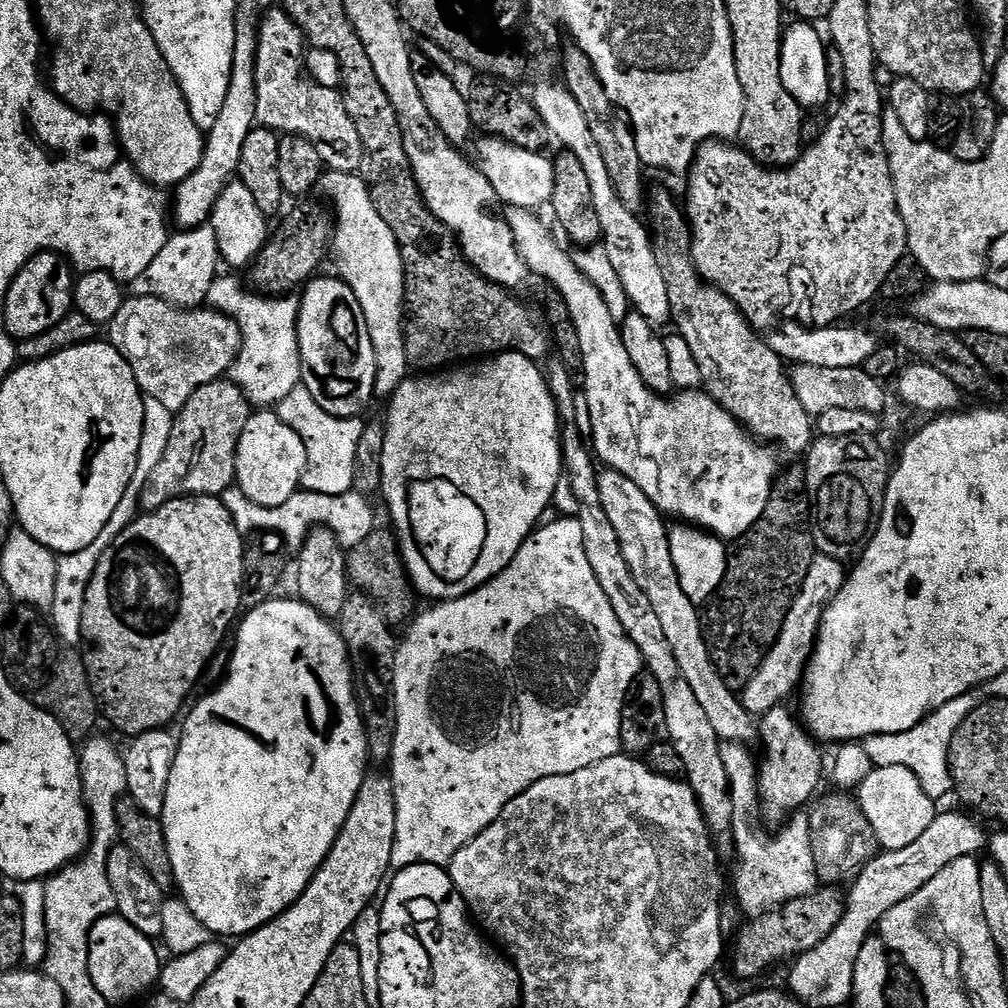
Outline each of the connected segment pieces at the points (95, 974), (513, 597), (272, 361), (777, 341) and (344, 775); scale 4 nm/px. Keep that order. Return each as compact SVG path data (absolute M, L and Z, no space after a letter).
M113 914L98 918L90 930L88 939L88 965L90 978L106 998L109 1005L124 1004L135 996L143 997L147 988L156 988L160 979L162 959L156 953L153 937L147 936L131 925L126 918Z
M561 518L554 526L537 527L526 542L514 554L510 566L495 576L489 584L483 584L468 596L456 600L445 600L432 606L429 612L421 611L407 625L408 633L402 636L392 661L394 694L396 695L396 737L392 747L390 775L396 787L396 833L392 851L392 868L399 870L415 864L451 865L454 854L462 850L490 826L502 814L504 807L518 794L522 794L534 782L542 778L554 778L574 774L606 758L621 755L620 723L624 700L628 696L634 678L642 671L642 661L638 646L628 640L606 590L598 586L594 569L586 558L586 546L582 546L582 526L579 519Z
M217 275L210 286L206 304L207 307L231 316L240 327L242 346L238 358L231 366L230 378L246 394L249 404L260 410L271 409L280 404L282 398L286 398L286 394L290 394L302 384L298 346L300 301L292 294L269 298L255 291L248 292L249 285L244 285L236 277L239 275L224 275Z
M782 324L773 327L767 333L766 339L770 350L774 350L774 354L778 354L781 360L792 366L805 364L806 366L825 368L826 370L863 368L866 358L870 358L870 354L874 354L874 350L878 347L875 334L867 332L864 328L840 328L844 326L811 326L812 328L807 328L804 324Z
M273 598L262 606L251 609L247 613L248 617L239 621L240 633L236 636L236 649L232 652L228 677L217 692L210 693L196 705L193 703L192 713L190 708L183 717L184 733L179 733L174 766L170 770L170 782L166 786L166 806L162 810L162 823L170 862L176 875L176 888L196 919L217 937L243 938L263 924L269 924L275 916L287 912L290 905L295 904L316 877L316 871L324 865L324 859L330 854L370 768L368 739L360 713L358 689L347 642L340 636L339 627L314 606L305 604L299 598L280 599Z

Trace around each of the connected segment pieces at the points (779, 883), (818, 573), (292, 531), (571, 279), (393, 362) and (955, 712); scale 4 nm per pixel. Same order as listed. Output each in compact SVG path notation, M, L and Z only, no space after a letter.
M740 742L721 743L722 763L726 765L726 778L728 779L728 789L732 795L732 805L734 814L732 815L731 837L736 838L736 897L739 904L749 904L753 908L753 913L763 914L781 906L789 904L794 898L809 896L818 887L816 879L816 863L812 853L812 828L808 825L808 816L796 814L788 821L788 825L781 830L777 836L768 837L766 833L760 832L756 825L756 807L761 807L760 790L757 787L758 764L752 761L752 756L747 752L745 745Z
M819 554L812 559L810 570L806 573L806 582L802 582L802 590L796 595L786 614L786 622L782 626L782 634L778 634L778 642L774 642L770 654L766 654L754 678L750 678L750 682L742 689L744 708L753 717L760 718L765 712L783 705L788 700L787 696L799 684L801 687L812 658L812 650L816 647L816 635L820 633L824 612L842 590L845 579L845 561Z
M232 485L221 496L223 504L231 512L235 525L241 535L249 536L258 531L274 531L283 538L285 547L292 552L298 552L309 533L316 527L330 528L339 538L339 542L347 550L359 548L376 527L374 525L375 507L369 497L362 496L356 491L341 495L326 495L303 489L291 495L278 507L258 506L251 502L246 494L236 485Z
M509 207L507 211L506 219L512 228L514 242L528 264L529 273L536 275L537 272L538 275L545 276L560 291L560 296L568 307L565 308L566 315L576 327L576 337L584 359L582 400L583 403L584 400L588 403L588 420L592 423L590 444L595 455L601 461L604 459L604 464L609 469L630 478L665 515L672 514L676 516L675 519L702 528L725 542L733 542L740 535L746 534L752 517L759 516L760 508L766 507L778 479L776 456L771 452L773 449L734 419L707 391L680 390L671 398L652 392L634 368L630 354L626 354L626 346L620 333L621 325L610 314L610 309L594 282L584 276L569 253L564 253L563 246L536 217L539 215L527 208Z
M328 170L320 179L318 188L332 199L334 235L331 251L334 260L336 256L335 271L339 279L346 281L350 290L354 290L354 298L358 298L358 306L362 306L362 314L366 314L370 342L374 342L376 396L390 398L410 376L406 350L404 263L400 247L394 238L394 230L390 230L382 214L378 214L363 175Z
M971 691L967 692L965 696L959 696L946 702L946 706L936 709L918 726L905 732L890 734L892 740L880 740L880 744L870 744L865 739L863 746L870 754L873 765L878 768L906 766L916 775L918 782L922 782L922 790L926 790L926 794L931 800L943 801L943 796L950 792L950 784L948 788L950 745L955 741L962 722L966 722L968 715L976 709L977 703L974 697L975 693Z

